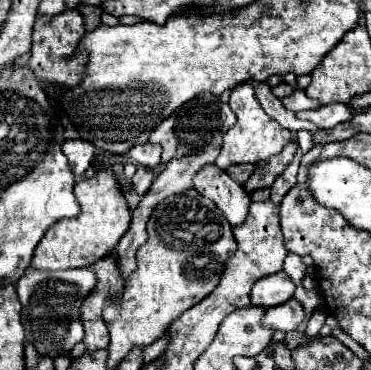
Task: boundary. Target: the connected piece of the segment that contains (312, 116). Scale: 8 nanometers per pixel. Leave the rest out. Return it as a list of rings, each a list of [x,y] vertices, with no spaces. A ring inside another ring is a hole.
[[[330,104],[316,110],[298,112],[296,116],[300,116],[302,120],[314,122],[318,128],[334,128],[340,122],[348,122],[352,118],[352,110],[346,104]]]

